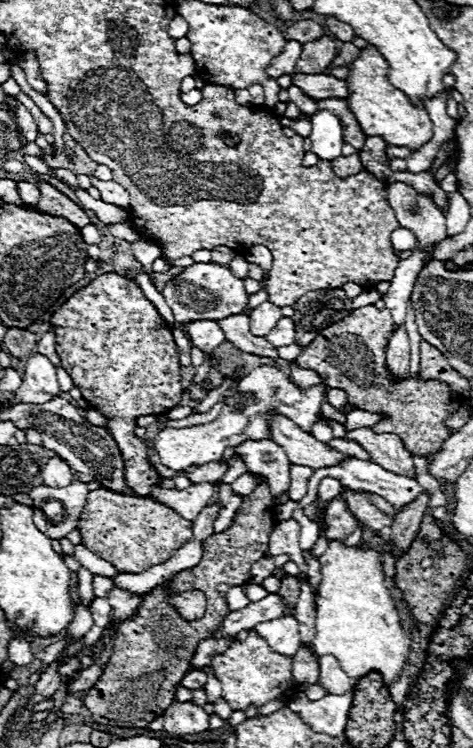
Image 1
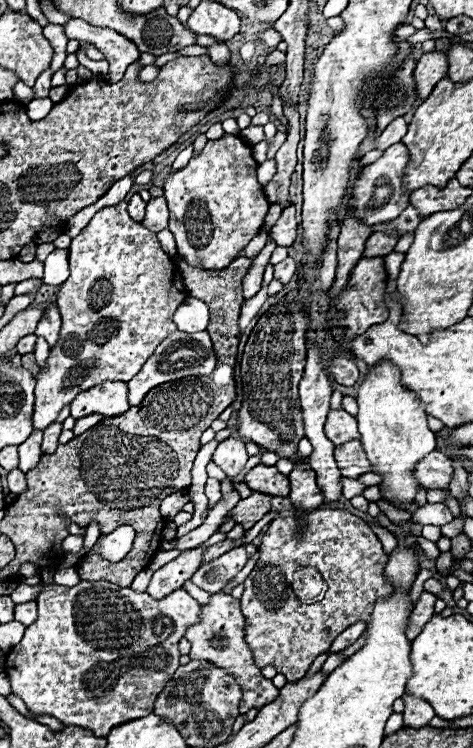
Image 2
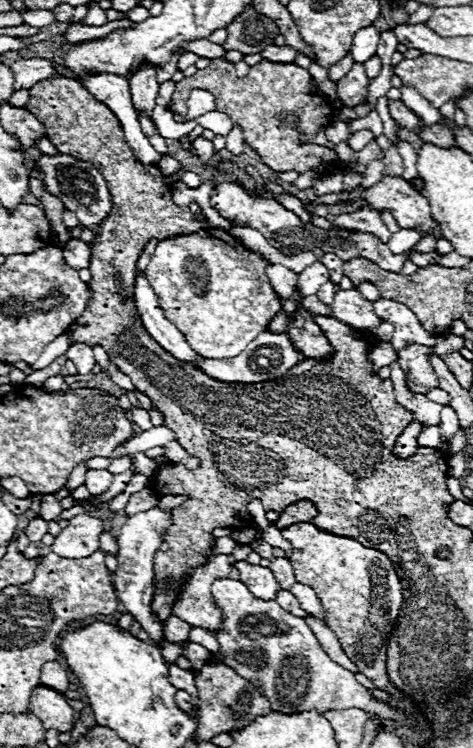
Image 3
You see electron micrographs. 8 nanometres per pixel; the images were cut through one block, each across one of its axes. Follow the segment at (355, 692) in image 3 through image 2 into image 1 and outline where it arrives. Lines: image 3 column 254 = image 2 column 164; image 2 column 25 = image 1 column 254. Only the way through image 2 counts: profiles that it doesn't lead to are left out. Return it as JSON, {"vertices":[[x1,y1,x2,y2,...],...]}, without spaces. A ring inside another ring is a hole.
{"vertices":[[248,634,244,642,234,640,234,644,222,654,212,660,218,680,222,682,222,696,230,702,232,710,246,710,250,704,266,704,272,698,284,696,290,698,296,688,292,682,292,658,284,658,270,650,264,638,256,634]]}

